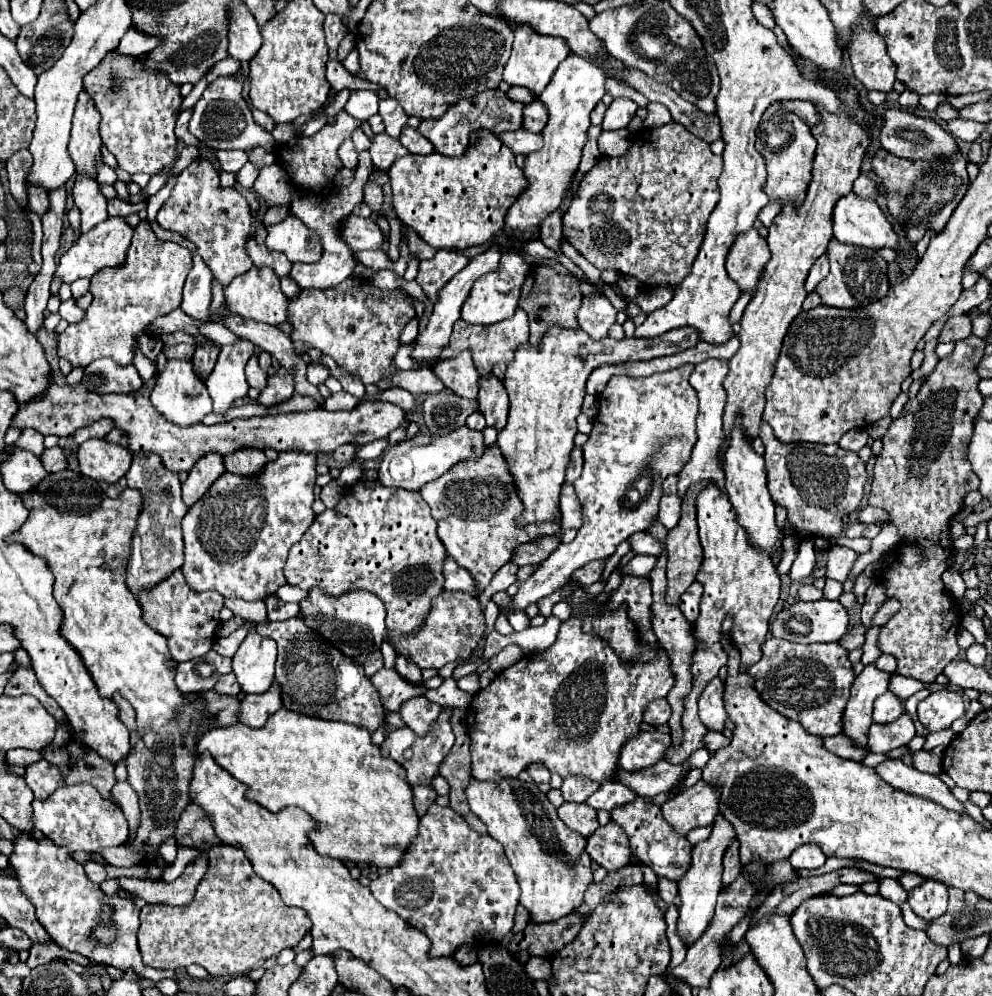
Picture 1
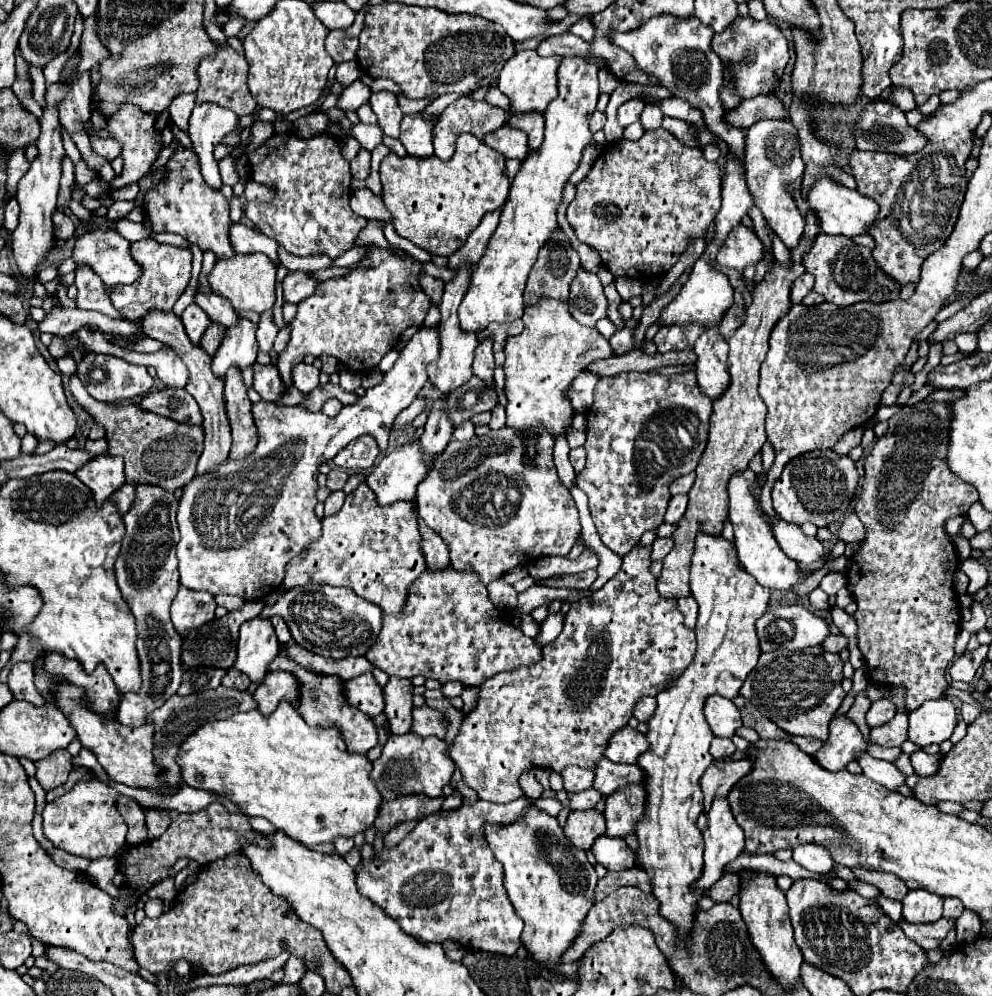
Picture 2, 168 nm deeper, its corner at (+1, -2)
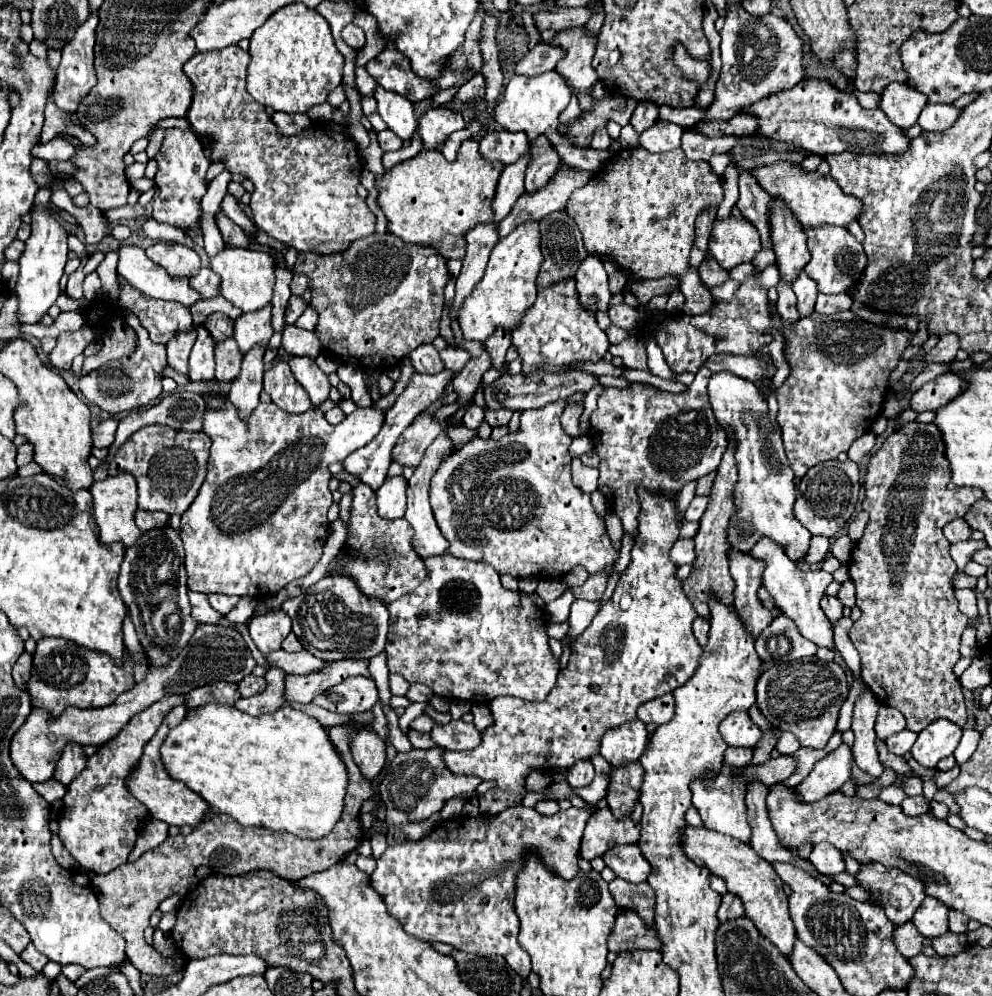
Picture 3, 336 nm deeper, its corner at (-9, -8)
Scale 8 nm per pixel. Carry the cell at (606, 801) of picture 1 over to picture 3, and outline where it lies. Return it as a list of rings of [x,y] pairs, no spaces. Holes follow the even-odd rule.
[[[589,804],[585,808],[571,806],[569,810],[559,810],[553,816],[541,816],[535,808],[513,806],[495,816],[479,814],[479,818],[465,822],[451,820],[443,824],[441,830],[435,828],[431,834],[417,842],[387,848],[377,858],[377,868],[371,874],[371,886],[387,904],[389,914],[397,922],[401,922],[407,934],[425,942],[445,942],[455,946],[455,950],[473,952],[479,956],[499,954],[513,970],[517,970],[517,974],[527,978],[527,974],[531,972],[529,954],[525,954],[521,946],[517,946],[517,914],[513,908],[515,874],[521,866],[521,852],[525,848],[535,848],[549,868],[553,868],[565,880],[571,880],[579,870],[577,850],[583,828],[591,814],[593,810],[589,808]]]

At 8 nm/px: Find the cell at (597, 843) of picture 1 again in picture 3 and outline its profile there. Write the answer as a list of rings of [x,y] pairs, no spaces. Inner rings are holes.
[[[625,844],[625,846],[613,846],[603,856],[605,864],[623,880],[639,884],[645,882],[649,876],[649,862],[645,862],[645,856],[641,854],[637,844]]]

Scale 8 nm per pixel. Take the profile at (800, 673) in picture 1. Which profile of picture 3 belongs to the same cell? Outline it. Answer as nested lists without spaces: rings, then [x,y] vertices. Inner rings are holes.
[[[811,656],[801,662],[775,664],[763,670],[757,680],[757,708],[773,722],[773,728],[795,734],[801,746],[825,748],[837,728],[839,710],[847,700],[847,692],[849,682],[843,666]]]

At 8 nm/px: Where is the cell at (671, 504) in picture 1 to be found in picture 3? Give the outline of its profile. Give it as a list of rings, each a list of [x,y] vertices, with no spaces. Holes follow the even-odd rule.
[[[695,496],[695,498],[691,500],[687,512],[685,512],[685,520],[687,520],[687,522],[697,522],[697,520],[703,516],[703,512],[705,512],[707,502],[709,502],[707,496]]]

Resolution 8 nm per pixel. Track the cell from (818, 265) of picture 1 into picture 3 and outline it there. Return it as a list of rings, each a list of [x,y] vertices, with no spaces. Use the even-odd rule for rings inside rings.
[[[801,270],[801,274],[797,274],[795,282],[793,282],[793,292],[797,296],[797,310],[801,316],[809,316],[815,308],[815,300],[817,300],[817,284]]]

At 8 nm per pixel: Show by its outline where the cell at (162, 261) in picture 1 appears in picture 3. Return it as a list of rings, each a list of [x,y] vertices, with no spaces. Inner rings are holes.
[[[153,244],[147,248],[147,256],[163,266],[173,278],[191,278],[201,270],[201,262],[195,250],[179,244]]]

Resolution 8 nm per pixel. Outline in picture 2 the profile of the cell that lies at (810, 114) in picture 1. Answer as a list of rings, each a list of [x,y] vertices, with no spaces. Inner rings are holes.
[[[755,96],[749,100],[743,100],[739,106],[731,108],[725,112],[723,120],[733,126],[747,130],[759,120],[769,120],[769,118],[781,118],[783,116],[783,106],[781,100],[775,96]]]

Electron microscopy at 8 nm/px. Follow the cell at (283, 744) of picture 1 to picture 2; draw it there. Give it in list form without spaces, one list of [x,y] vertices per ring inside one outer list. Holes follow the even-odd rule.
[[[281,702],[269,716],[251,710],[237,712],[227,720],[205,722],[199,726],[199,732],[193,732],[183,740],[175,760],[187,786],[227,796],[243,814],[263,816],[277,830],[303,844],[333,842],[337,836],[355,836],[357,832],[365,832],[365,828],[375,822],[377,810],[383,802],[369,776],[371,762],[367,756],[349,754],[343,738],[335,730],[309,726],[289,702]]]

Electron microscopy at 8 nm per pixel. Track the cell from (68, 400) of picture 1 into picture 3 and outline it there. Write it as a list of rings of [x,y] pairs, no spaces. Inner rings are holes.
[[[145,426],[125,442],[111,466],[109,474],[129,472],[137,480],[137,504],[143,510],[163,510],[167,514],[183,514],[195,500],[207,470],[209,436],[205,432],[173,430],[169,426]]]

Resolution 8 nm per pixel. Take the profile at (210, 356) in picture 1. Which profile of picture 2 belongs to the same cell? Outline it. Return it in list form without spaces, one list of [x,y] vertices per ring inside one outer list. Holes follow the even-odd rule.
[[[211,322],[209,324],[209,328],[205,330],[205,334],[203,334],[203,340],[201,340],[201,348],[207,352],[207,354],[215,354],[217,352],[217,348],[219,348],[219,344],[221,344],[221,340],[223,340],[223,334],[225,334],[225,328],[221,326],[221,324],[215,324],[215,322]]]

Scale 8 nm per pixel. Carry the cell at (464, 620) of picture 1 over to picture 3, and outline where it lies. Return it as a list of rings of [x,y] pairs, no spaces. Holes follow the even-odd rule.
[[[449,552],[427,558],[425,568],[425,582],[387,606],[389,636],[385,654],[389,672],[401,674],[409,684],[421,682],[447,700],[489,702],[497,696],[517,696],[531,702],[543,700],[553,690],[561,666],[547,644],[545,612],[535,608],[529,594],[505,590],[493,566],[455,558]]]

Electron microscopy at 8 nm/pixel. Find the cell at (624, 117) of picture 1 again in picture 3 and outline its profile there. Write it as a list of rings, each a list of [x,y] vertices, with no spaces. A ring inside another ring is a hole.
[[[639,102],[639,106],[635,108],[633,116],[631,116],[631,126],[635,128],[635,132],[643,132],[647,128],[651,128],[655,122],[659,120],[659,110],[655,102]]]

